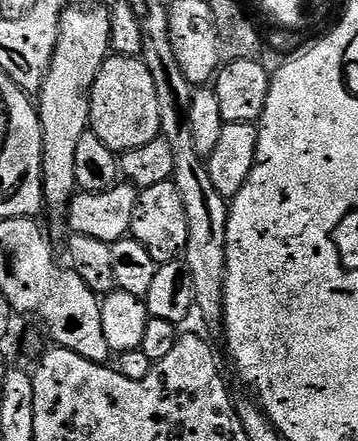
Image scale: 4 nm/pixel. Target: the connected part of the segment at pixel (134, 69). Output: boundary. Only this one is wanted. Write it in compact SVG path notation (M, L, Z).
M112 54L104 61L93 81L89 127L116 153L141 149L141 145L149 145L149 141L160 138L163 129L161 101L153 73L149 73L142 58Z

